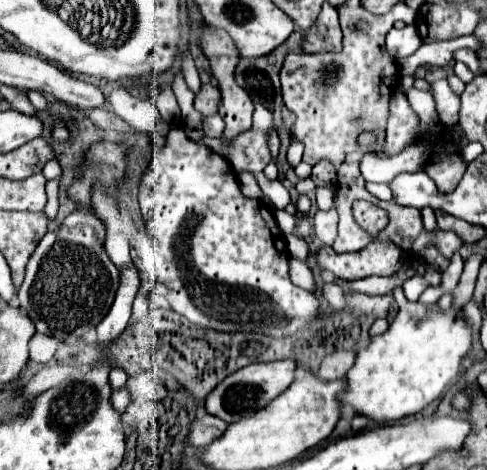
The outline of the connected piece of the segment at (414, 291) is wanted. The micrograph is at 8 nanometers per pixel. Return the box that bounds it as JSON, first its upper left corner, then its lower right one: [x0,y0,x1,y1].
[403,276,427,302]

